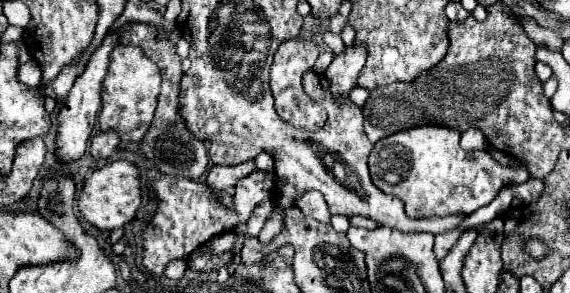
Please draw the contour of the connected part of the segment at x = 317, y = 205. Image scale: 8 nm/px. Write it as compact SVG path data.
M305 191L303 195L299 195L295 199L295 205L301 209L301 213L305 213L307 217L313 217L321 223L329 223L331 221L331 215L329 215L329 209L325 205L325 199L321 197L321 193L317 191Z

